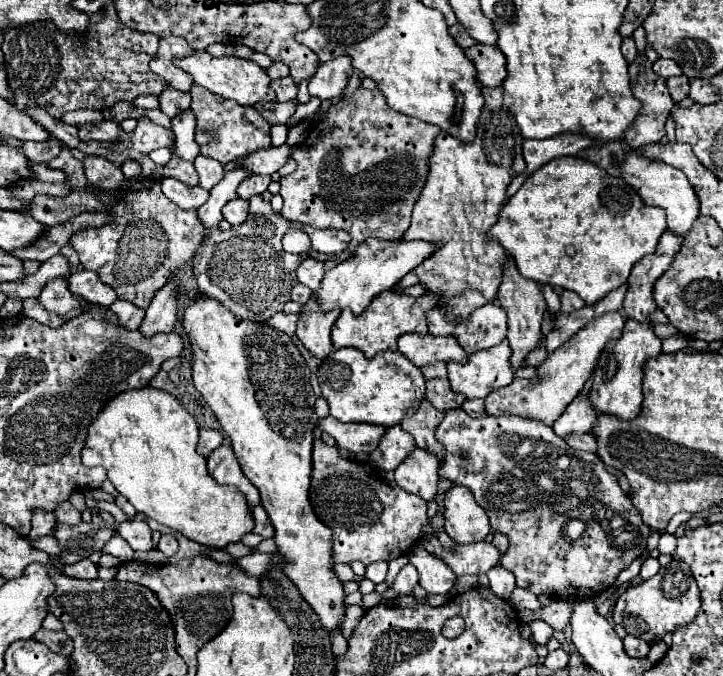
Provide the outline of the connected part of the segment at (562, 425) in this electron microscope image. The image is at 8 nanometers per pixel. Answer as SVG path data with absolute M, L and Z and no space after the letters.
M588 393L578 395L554 423L554 433L560 437L566 437L570 433L590 433L596 417L598 413L590 405Z

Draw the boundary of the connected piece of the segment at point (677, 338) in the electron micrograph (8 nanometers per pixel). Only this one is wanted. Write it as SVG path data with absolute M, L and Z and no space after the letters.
M677 334L662 340L662 351L666 354L672 354L685 348L687 345L687 339L682 334Z

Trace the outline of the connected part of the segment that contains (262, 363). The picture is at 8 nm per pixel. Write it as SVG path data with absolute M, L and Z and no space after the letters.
M198 293L194 299L184 303L182 317L184 331L190 339L192 353L192 381L204 401L210 405L214 415L218 417L222 429L230 435L234 453L244 475L258 487L262 505L276 529L274 541L278 545L278 553L286 557L284 573L292 579L292 583L300 589L302 597L312 605L320 623L326 631L340 627L344 617L344 589L332 569L332 531L320 523L312 511L308 501L310 473L312 473L312 441L314 427L318 417L314 413L314 391L310 387L310 369L300 355L296 343L286 333L260 323L260 321L242 321L236 319L222 303Z

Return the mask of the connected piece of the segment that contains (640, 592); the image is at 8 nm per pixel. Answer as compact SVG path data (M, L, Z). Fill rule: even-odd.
M672 559L666 567L660 567L660 571L652 579L626 589L618 597L614 605L614 623L622 625L628 635L654 645L662 641L666 633L674 633L674 629L694 621L700 605L700 591L696 587L690 567L682 561Z

